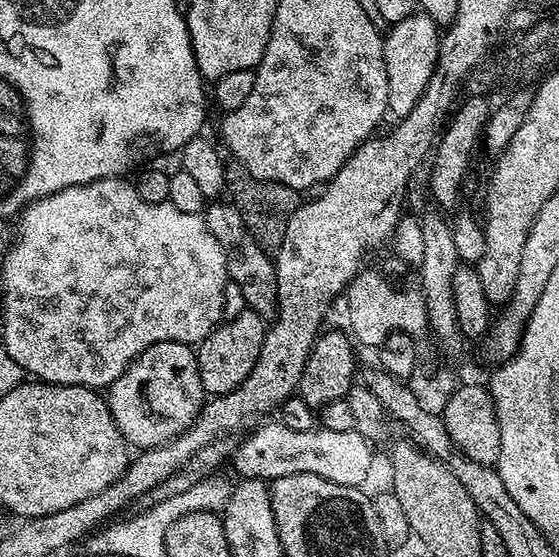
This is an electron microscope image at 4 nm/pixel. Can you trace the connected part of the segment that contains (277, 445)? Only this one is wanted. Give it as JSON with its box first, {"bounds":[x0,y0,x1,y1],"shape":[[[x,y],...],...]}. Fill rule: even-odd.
{"bounds":[232,422,374,488],"shape":[[[270,422],[259,423],[232,453],[232,465],[241,479],[273,482],[288,474],[316,474],[328,478],[328,482],[340,482],[340,486],[362,488],[365,485],[372,468],[374,448],[359,432],[328,430],[321,426],[312,430],[288,430],[288,426],[280,422],[266,423]]]}

